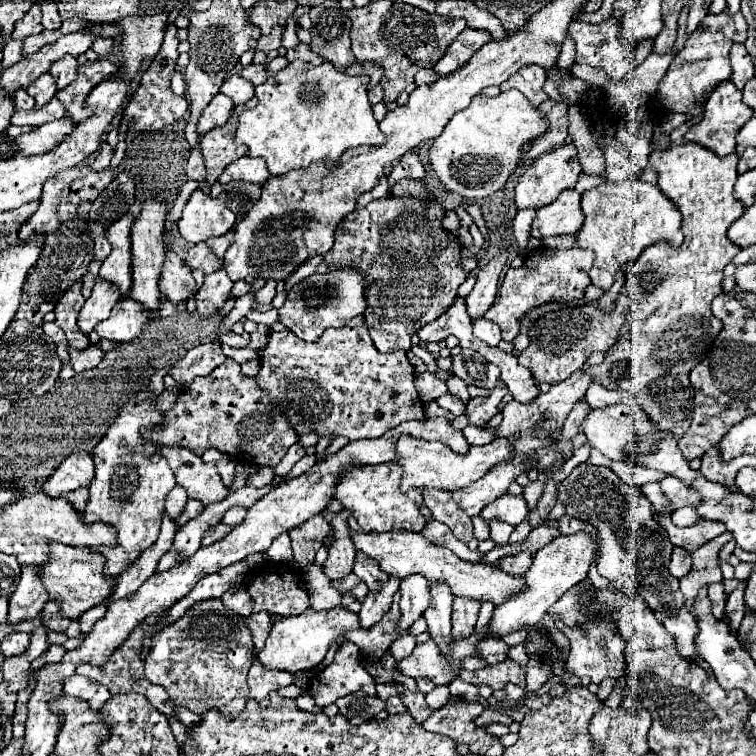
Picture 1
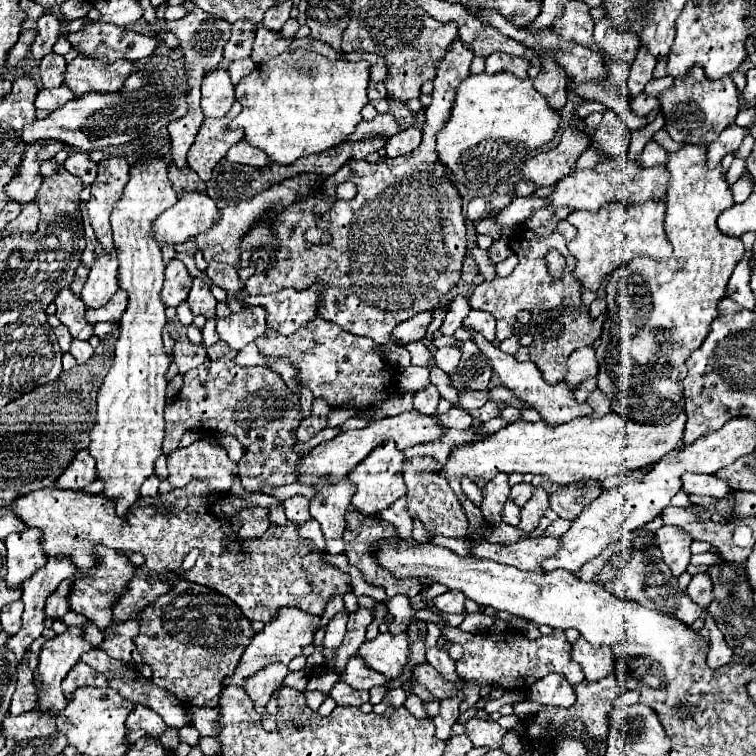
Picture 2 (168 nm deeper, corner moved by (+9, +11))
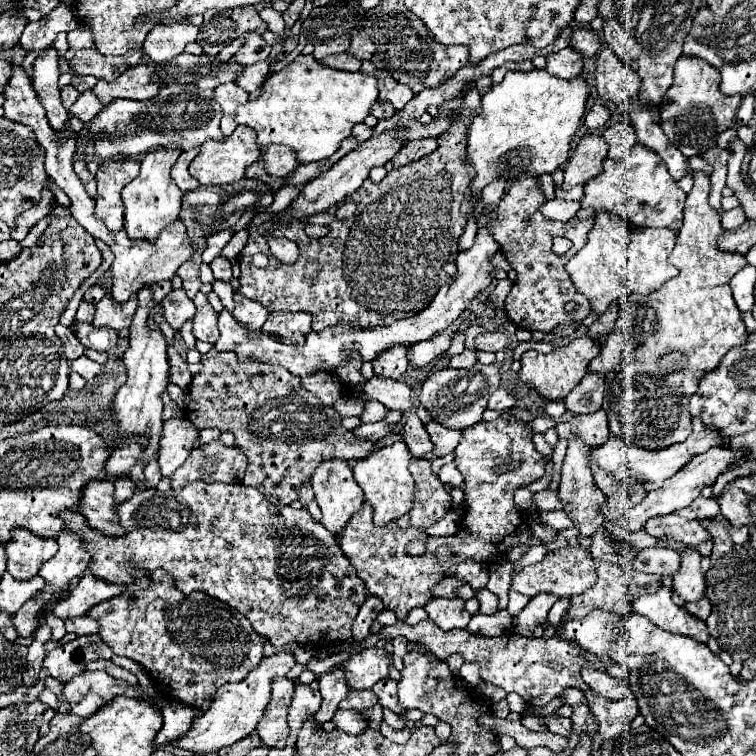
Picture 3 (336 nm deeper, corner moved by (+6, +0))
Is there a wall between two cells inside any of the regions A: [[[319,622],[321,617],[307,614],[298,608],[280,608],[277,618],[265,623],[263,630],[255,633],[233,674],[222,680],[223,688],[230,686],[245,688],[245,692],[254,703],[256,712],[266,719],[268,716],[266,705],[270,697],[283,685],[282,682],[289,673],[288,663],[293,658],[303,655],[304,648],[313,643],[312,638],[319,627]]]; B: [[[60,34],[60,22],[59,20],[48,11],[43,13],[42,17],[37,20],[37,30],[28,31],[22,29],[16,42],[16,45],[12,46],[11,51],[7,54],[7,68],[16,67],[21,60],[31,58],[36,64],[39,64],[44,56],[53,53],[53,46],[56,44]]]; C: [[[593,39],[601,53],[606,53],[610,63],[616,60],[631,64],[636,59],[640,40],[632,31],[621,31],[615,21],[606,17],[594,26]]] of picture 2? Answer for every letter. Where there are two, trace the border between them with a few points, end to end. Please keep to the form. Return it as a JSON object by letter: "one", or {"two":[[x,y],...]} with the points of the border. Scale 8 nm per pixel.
{"A":{"two":[[286,665],[274,662],[262,667],[245,680],[245,687]]},"B":{"two":[[37,30],[28,50],[29,56]]},"C":"one"}

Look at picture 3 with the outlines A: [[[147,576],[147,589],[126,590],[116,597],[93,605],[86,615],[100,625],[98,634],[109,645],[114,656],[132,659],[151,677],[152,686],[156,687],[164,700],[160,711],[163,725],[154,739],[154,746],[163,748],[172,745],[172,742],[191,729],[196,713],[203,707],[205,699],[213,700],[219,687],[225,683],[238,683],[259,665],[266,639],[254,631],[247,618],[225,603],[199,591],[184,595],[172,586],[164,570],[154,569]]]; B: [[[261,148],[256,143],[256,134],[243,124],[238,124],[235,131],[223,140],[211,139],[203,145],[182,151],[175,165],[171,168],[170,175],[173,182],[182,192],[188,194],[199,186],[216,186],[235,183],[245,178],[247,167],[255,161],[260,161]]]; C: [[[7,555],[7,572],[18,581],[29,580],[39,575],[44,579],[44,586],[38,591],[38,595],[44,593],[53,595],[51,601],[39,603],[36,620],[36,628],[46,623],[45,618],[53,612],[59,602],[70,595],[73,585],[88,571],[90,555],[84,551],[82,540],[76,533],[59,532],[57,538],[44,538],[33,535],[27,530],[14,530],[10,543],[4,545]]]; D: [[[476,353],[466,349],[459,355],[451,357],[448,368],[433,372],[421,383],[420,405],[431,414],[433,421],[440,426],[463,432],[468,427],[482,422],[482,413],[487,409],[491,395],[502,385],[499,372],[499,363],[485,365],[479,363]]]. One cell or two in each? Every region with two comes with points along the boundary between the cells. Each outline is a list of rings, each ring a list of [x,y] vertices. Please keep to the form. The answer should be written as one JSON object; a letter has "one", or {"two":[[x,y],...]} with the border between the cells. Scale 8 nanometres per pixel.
{"A":{"two":[[164,700],[178,700],[197,710]]},"B":{"two":[[200,146],[198,153],[187,167],[188,172],[200,185]]},"C":{"two":[[56,538],[57,550],[38,570],[38,574]]},"D":{"two":[[477,362],[466,368],[448,368]]}}

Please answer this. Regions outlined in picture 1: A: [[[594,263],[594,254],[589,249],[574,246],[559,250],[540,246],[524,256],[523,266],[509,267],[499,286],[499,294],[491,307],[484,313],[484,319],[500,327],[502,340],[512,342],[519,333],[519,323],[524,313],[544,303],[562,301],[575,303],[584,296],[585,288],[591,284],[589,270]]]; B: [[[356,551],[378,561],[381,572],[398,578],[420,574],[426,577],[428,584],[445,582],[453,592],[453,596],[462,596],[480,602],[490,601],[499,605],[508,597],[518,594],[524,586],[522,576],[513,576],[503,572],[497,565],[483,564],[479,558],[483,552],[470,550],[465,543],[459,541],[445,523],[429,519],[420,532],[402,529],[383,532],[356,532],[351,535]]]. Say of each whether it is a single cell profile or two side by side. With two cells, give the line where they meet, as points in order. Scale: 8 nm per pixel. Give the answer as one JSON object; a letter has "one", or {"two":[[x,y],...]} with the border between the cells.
{"A":"one","B":{"two":[[420,531],[425,538],[437,546],[450,550],[463,560],[478,562]]}}

